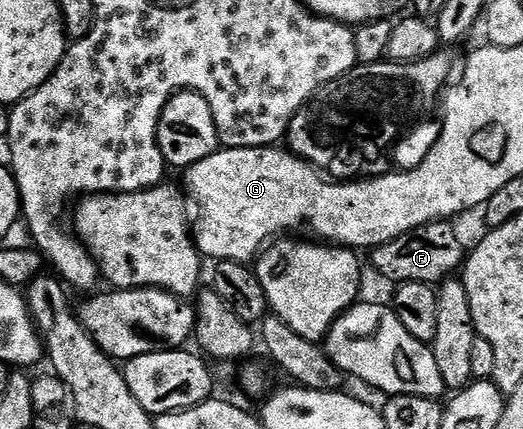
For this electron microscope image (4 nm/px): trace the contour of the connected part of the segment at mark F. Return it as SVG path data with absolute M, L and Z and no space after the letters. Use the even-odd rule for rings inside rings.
M446 221L429 223L396 237L391 243L373 248L375 269L384 278L391 279L391 284L394 285L399 283L441 284L451 278L464 263L462 243L450 226L451 224Z

